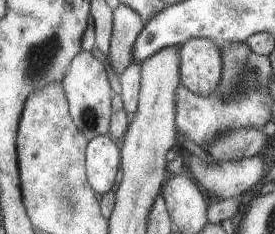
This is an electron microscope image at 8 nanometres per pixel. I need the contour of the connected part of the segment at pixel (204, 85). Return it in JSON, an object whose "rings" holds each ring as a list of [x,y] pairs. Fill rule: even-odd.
{"rings":[[[190,38],[180,45],[181,85],[202,97],[216,91],[223,76],[224,55],[219,44],[206,38]]]}

